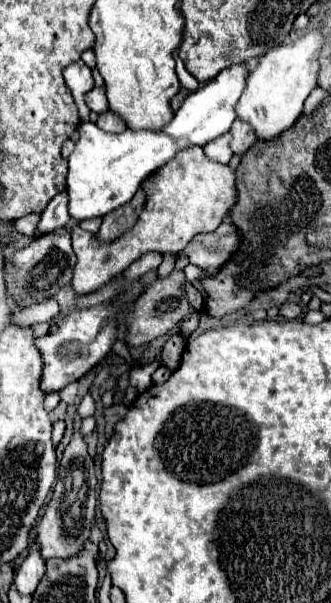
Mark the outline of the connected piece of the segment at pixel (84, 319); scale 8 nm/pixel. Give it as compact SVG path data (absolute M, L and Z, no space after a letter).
M64 286L56 294L56 300L62 312L68 312L68 318L58 324L56 332L36 338L34 342L42 354L40 388L44 392L60 392L64 386L80 380L86 372L90 372L92 366L96 366L112 350L116 338L116 308L112 306L112 302L94 306L90 310L74 310L78 294L72 292L72 286Z

